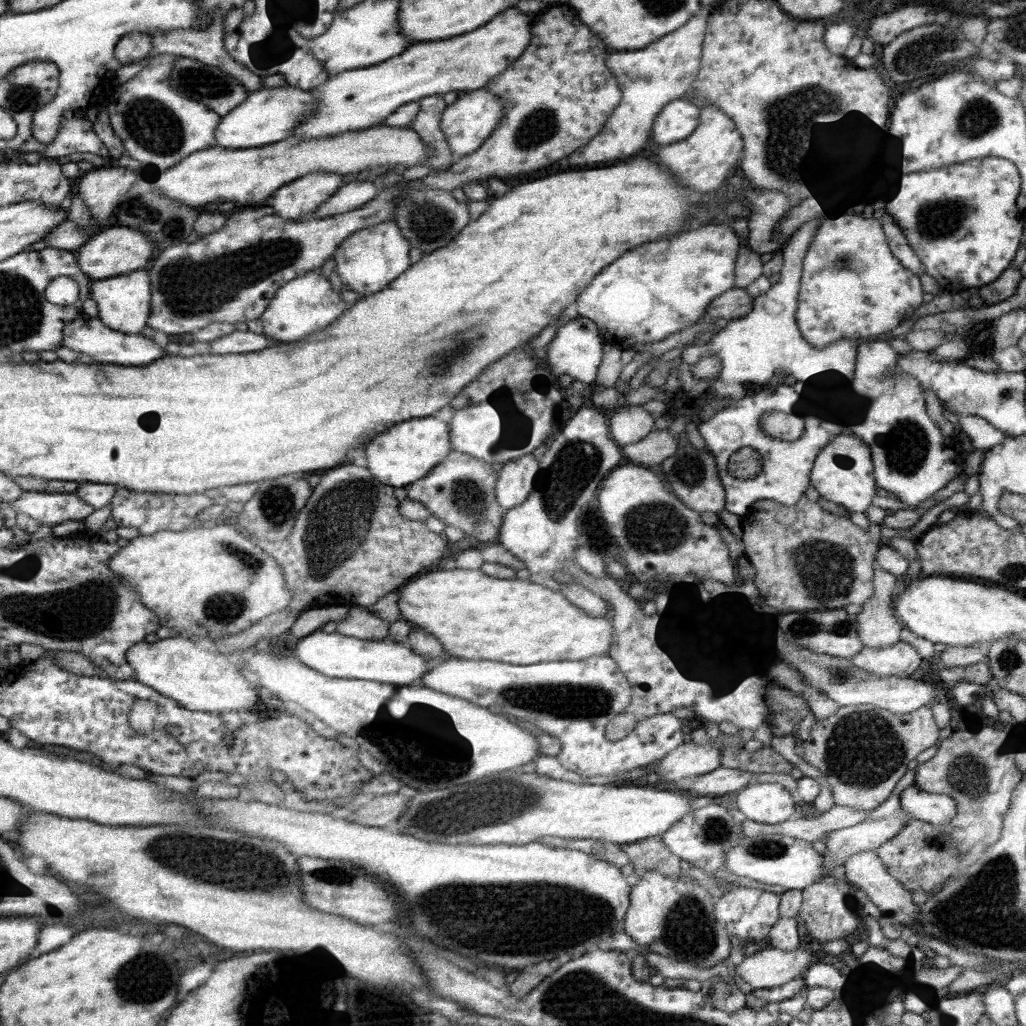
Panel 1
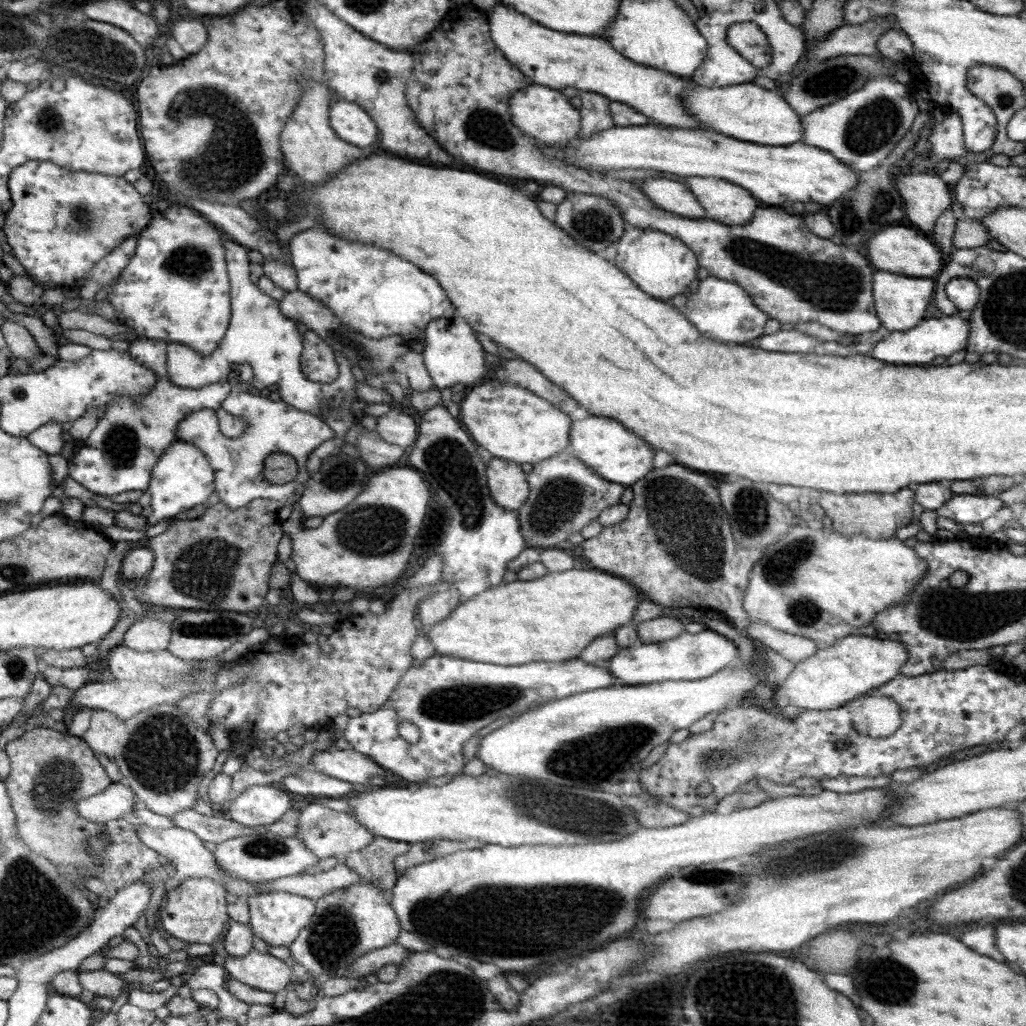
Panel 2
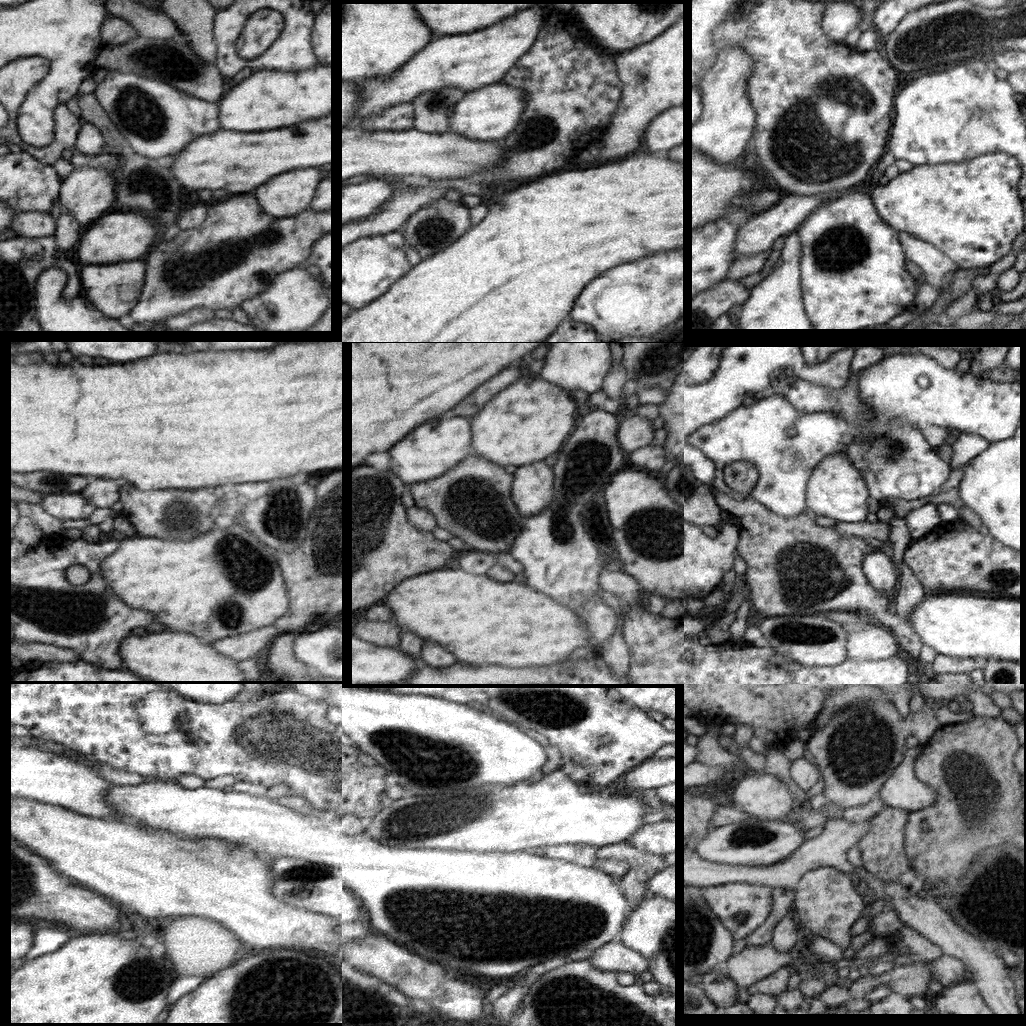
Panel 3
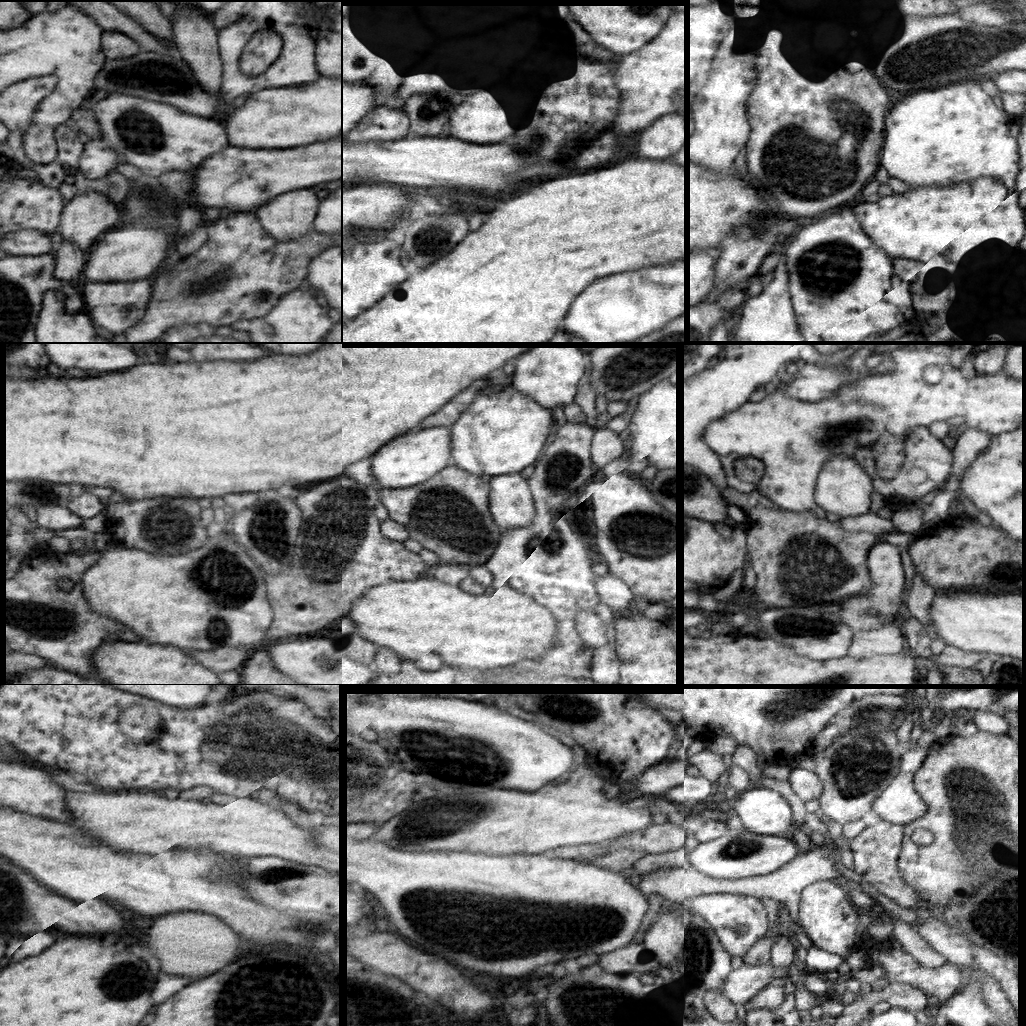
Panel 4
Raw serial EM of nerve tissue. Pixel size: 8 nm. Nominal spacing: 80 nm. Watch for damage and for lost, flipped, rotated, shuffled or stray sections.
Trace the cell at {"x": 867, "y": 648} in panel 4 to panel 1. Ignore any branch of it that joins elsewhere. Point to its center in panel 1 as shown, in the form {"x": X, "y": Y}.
{"x": 877, "y": 626}

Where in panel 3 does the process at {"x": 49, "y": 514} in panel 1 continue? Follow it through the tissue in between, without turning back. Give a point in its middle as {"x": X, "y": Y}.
{"x": 67, "y": 507}

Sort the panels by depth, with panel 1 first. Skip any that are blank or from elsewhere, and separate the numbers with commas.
1, 2, 3, 4

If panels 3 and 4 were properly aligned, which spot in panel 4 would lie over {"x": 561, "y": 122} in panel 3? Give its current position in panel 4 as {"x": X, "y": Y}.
{"x": 556, "y": 129}

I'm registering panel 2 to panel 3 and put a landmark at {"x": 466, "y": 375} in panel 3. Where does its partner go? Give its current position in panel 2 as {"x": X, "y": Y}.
{"x": 569, "y": 374}

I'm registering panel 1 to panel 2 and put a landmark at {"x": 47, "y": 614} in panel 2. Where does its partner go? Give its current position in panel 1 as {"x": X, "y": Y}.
{"x": 978, "y": 614}

